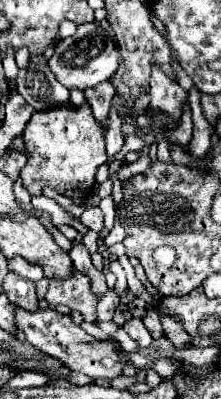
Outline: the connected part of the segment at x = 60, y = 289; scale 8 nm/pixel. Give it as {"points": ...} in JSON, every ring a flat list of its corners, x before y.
{"points":[[78,271,66,281,52,281,44,299,48,301,50,307,66,305,72,311,82,313,84,321,90,321,90,323,96,321,98,301,90,291,90,279,86,279,86,275,80,275]]}

